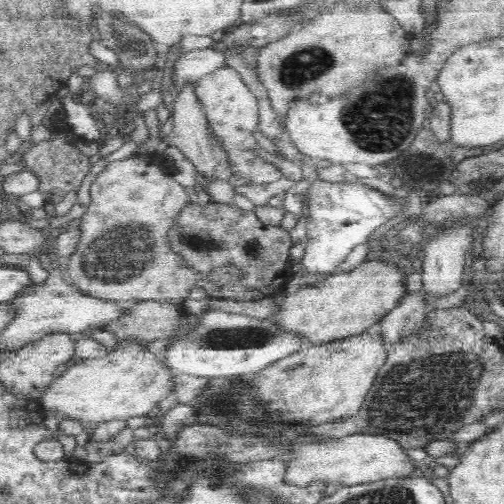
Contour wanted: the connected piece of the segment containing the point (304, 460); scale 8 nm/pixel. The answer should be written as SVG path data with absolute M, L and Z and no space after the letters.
M351 435L340 440L324 442L298 442L292 444L288 454L288 472L285 478L304 486L310 480L328 480L338 485L376 482L419 475L418 462L396 440L383 435Z

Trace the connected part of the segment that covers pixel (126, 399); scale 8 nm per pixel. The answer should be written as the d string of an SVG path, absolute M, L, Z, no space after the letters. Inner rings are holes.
M142 337L117 340L111 352L71 363L70 368L41 394L39 402L46 410L57 410L61 416L96 423L157 412L158 402L174 392L174 378L178 376L166 365L164 352L148 350L150 342L153 341Z

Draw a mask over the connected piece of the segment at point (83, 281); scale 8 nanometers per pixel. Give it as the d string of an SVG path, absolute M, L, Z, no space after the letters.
M141 153L107 162L104 170L96 175L90 185L89 193L90 205L81 217L83 233L76 250L69 255L67 262L67 279L100 299L132 302L156 300L179 304L179 299L189 294L190 288L198 279L194 271L180 267L180 257L168 251L164 237L172 218L188 200L183 185L166 176L156 158Z

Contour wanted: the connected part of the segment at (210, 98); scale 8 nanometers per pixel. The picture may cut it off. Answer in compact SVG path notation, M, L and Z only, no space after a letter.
M227 65L218 68L210 74L206 74L196 82L196 94L202 99L206 107L206 116L212 130L222 141L224 148L228 151L233 172L247 174L251 178L251 184L262 184L278 180L283 177L278 166L269 164L248 151L248 148L258 147L253 132L258 125L258 104L257 98L245 83L245 80Z

